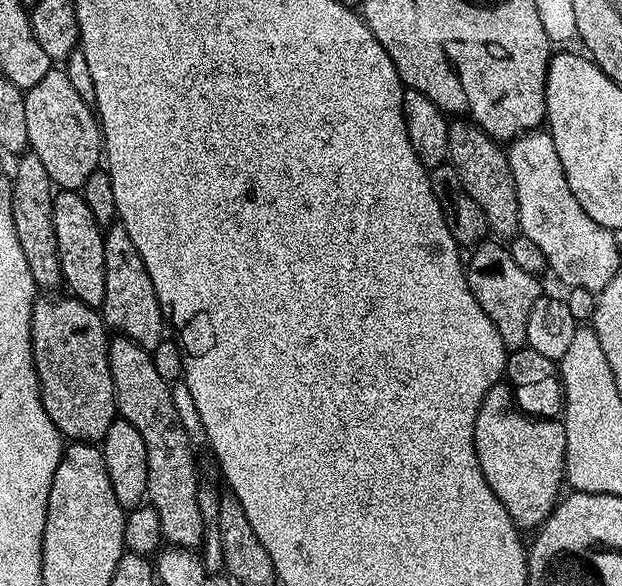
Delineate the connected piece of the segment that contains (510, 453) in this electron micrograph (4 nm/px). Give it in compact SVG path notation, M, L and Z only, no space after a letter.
M501 382L485 394L478 406L474 450L490 490L494 490L498 502L506 506L517 528L539 529L556 509L562 496L560 487L566 484L566 430L563 423L556 418L527 416L516 407L511 388Z

